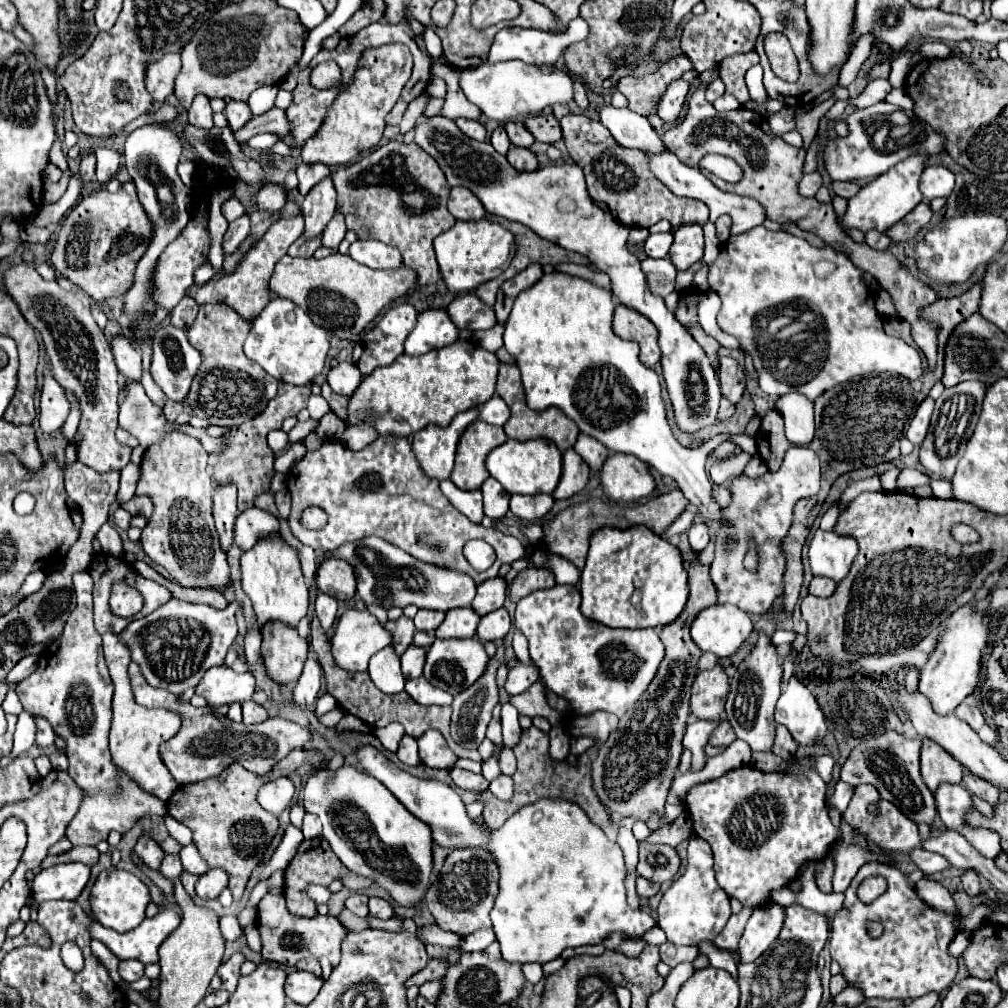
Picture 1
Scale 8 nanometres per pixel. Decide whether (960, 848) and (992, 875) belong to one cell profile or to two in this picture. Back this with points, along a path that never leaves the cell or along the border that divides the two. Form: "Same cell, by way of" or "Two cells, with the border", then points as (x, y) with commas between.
Same cell, by way of (977, 862)

